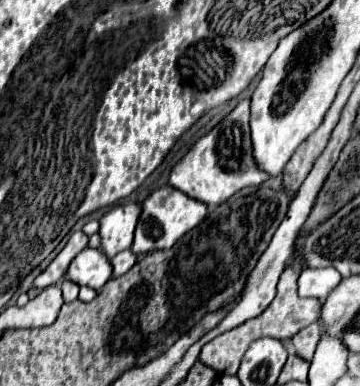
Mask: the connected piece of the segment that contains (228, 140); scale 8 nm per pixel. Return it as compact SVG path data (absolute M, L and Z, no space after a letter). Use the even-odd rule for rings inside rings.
M249 98L241 100L231 110L231 114L227 114L209 134L199 138L191 146L191 150L173 166L171 176L169 176L169 184L173 188L179 188L187 196L215 208L221 202L225 202L229 196L233 196L237 190L241 190L245 186L257 186L269 178L269 174L261 172L253 160L251 140L247 134L249 102L251 102ZM235 128L239 128L239 136L235 134Z

